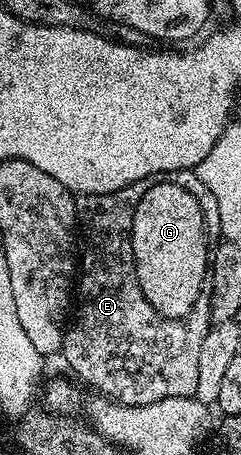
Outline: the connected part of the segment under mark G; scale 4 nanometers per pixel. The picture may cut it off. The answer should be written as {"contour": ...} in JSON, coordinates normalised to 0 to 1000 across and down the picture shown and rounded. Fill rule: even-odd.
{"contour":[[[631,385],[622,411],[539,451],[539,490],[523,503],[531,547],[539,547],[539,582],[564,600],[564,631],[589,648],[589,662],[631,679],[631,688],[672,705],[714,701],[780,701],[793,675],[871,675],[871,607],[880,604],[880,569],[913,523],[880,516],[855,459],[830,433],[763,407],[763,398],[705,398],[647,391]]]}

